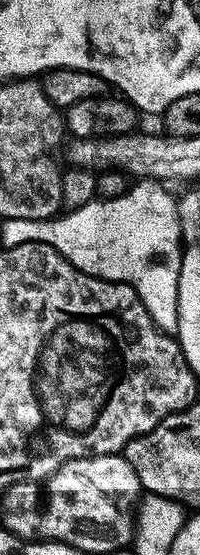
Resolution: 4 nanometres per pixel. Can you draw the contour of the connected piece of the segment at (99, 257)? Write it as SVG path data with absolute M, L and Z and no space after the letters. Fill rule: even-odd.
M138 182L123 196L114 200L95 198L82 208L68 212L68 216L48 220L20 220L16 228L23 241L51 244L72 266L82 271L99 276L102 280L115 280L132 286L140 294L140 302L153 318L154 325L167 334L178 330L178 283L180 282L181 262L184 255L182 248L182 220L178 217L180 204L172 201L165 194L163 185L158 182Z

